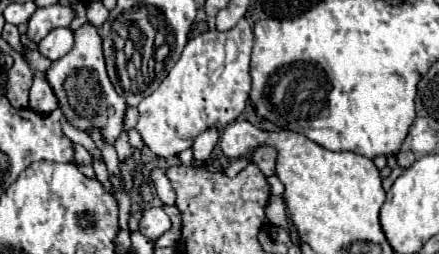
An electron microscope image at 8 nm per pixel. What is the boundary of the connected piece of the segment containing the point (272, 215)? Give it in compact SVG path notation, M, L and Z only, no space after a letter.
M269 195L267 199L267 219L275 225L283 225L287 229L287 207L279 195Z

